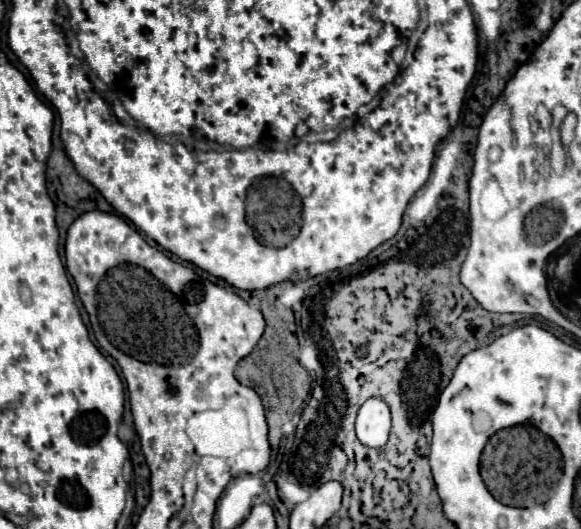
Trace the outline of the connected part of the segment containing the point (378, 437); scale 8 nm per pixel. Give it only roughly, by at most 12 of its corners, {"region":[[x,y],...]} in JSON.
{"region":[[368,398],[356,416],[364,446],[388,442],[390,406]]}

